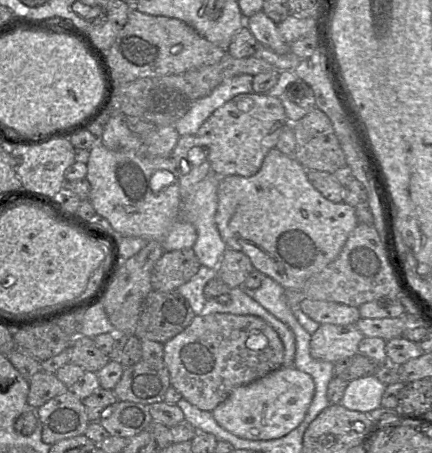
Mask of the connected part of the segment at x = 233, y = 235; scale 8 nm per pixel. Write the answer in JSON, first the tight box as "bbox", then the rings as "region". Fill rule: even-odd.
{"bbox":[215,148,358,290],"region":[[[272,148],[259,171],[250,177],[219,177],[215,223],[227,249],[247,255],[254,266],[285,289],[301,290],[312,275],[336,259],[348,236],[358,225],[355,207],[326,199],[308,180],[306,169],[295,159]]]}

